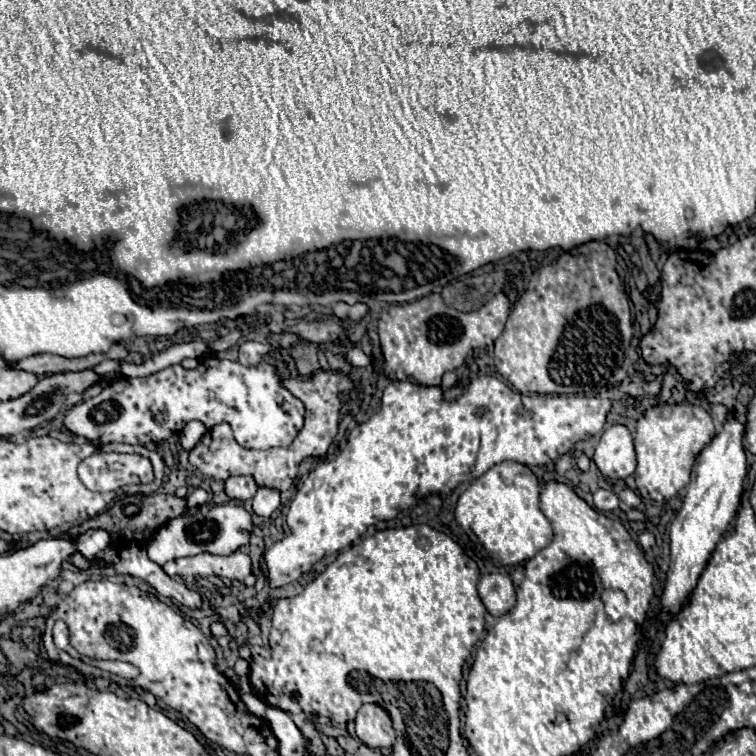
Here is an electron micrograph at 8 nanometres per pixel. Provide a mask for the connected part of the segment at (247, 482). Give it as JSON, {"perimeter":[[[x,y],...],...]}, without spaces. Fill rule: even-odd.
{"perimeter":[[[232,476],[226,480],[226,494],[234,500],[248,500],[256,494],[258,484],[252,476]]]}

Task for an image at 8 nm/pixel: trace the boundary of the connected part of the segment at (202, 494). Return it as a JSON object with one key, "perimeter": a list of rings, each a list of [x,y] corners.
{"perimeter":[[[196,488],[196,490],[192,490],[188,496],[186,496],[186,500],[188,500],[188,508],[196,508],[196,506],[202,506],[202,504],[206,504],[208,502],[208,492],[204,490],[204,488]]]}

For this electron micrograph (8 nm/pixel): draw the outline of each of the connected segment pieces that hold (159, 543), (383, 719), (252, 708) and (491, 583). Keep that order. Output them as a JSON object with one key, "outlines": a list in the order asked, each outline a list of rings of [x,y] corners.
{"outlines":[[[[228,502],[228,504],[212,506],[210,510],[186,512],[166,522],[164,528],[158,528],[154,540],[150,542],[148,556],[160,566],[164,566],[170,560],[176,560],[182,556],[196,556],[202,552],[228,556],[236,552],[240,546],[248,544],[250,532],[252,532],[252,516],[238,502]]],[[[364,704],[356,716],[356,736],[370,748],[386,750],[396,742],[392,720],[378,704]]],[[[242,694],[242,702],[246,706],[246,710],[256,716],[256,718],[264,718],[266,716],[266,704],[262,700],[258,700],[256,696],[252,694]]],[[[486,574],[486,576],[482,576],[480,582],[478,582],[478,594],[480,594],[486,610],[494,618],[508,612],[516,602],[512,580],[506,574]]]]}

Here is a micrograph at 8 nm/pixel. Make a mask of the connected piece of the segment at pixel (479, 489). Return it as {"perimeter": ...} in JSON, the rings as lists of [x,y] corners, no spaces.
{"perimeter":[[[502,462],[492,466],[458,498],[456,522],[470,528],[482,546],[496,554],[502,564],[522,564],[552,540],[552,526],[540,512],[540,486],[532,470],[518,462]]]}

